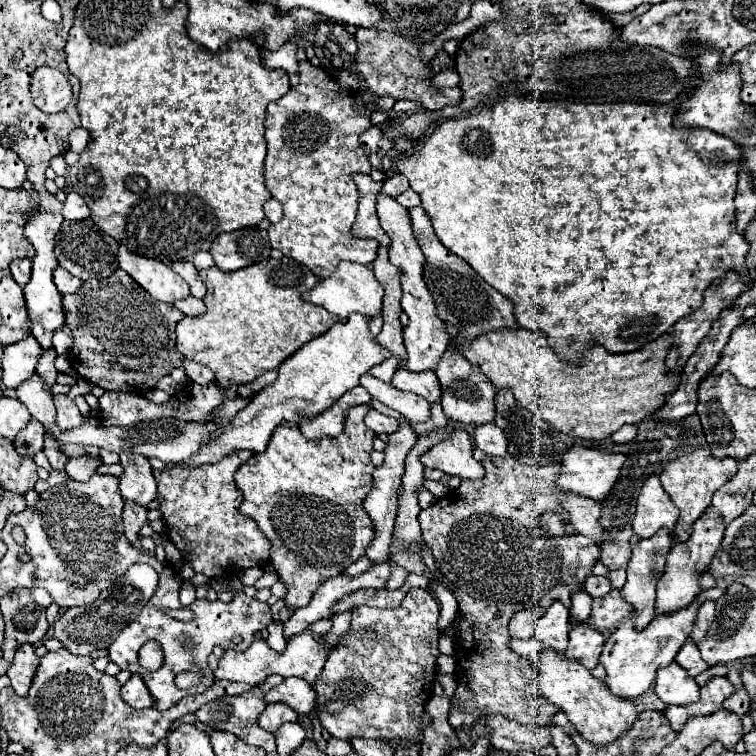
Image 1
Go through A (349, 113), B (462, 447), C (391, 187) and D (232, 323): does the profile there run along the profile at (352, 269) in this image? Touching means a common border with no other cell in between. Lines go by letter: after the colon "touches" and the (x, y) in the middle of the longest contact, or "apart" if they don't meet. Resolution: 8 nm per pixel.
A: touches (346, 261)
B: apart
C: apart
D: touches (319, 305)

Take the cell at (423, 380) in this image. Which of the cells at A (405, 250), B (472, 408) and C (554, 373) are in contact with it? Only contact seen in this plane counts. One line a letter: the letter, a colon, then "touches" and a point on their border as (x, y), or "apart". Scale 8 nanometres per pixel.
A: touches (418, 371)
B: touches (439, 385)
C: apart

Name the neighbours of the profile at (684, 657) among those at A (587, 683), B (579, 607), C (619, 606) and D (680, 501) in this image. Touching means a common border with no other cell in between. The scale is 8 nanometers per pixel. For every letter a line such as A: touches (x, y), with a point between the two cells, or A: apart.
A: apart
B: apart
C: apart
D: apart

